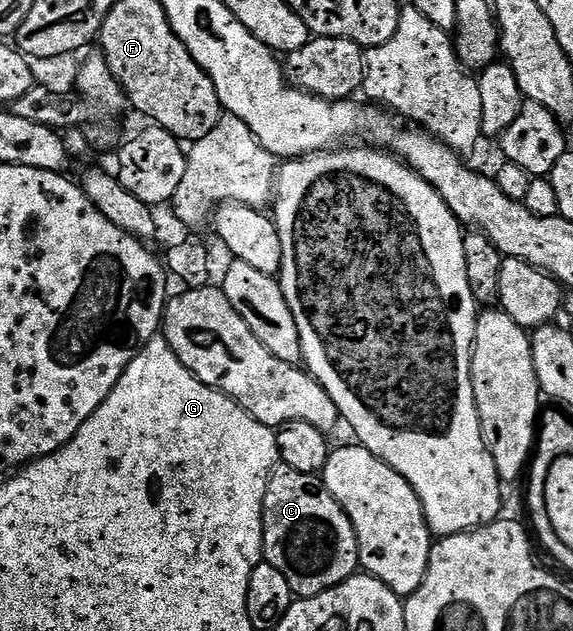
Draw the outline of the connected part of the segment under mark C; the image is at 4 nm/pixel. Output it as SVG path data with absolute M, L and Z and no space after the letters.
M278 466L271 472L263 502L263 559L289 581L292 596L308 599L341 585L360 570L357 533L341 505L325 489L319 475L297 473L297 469Z

